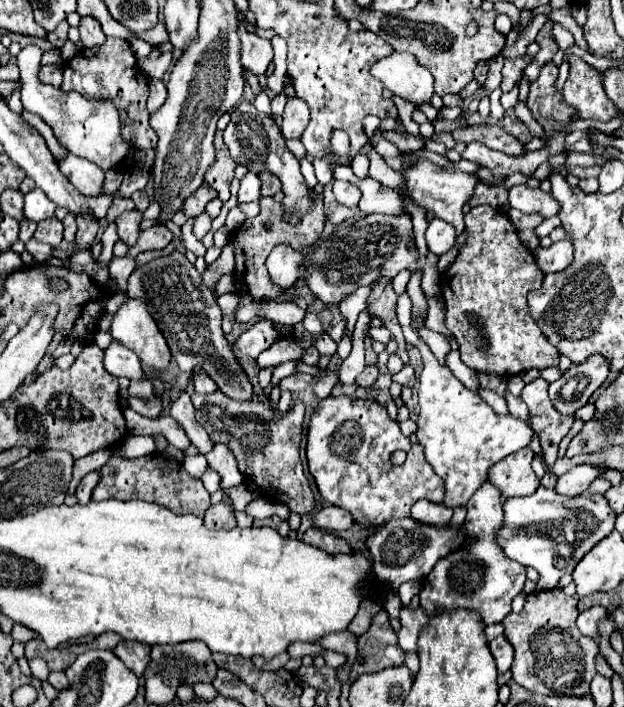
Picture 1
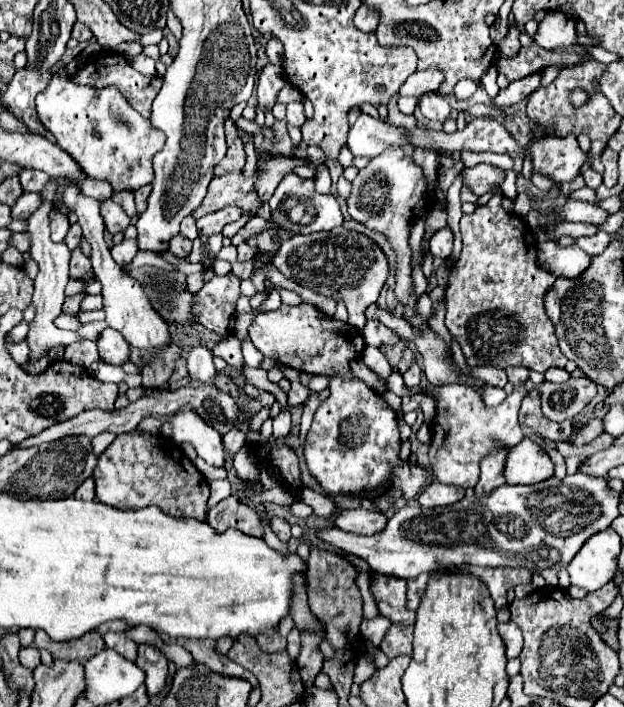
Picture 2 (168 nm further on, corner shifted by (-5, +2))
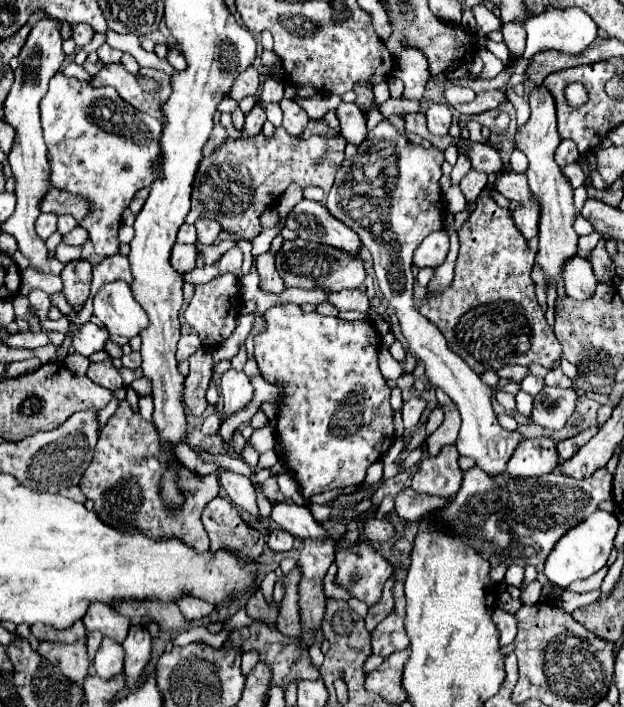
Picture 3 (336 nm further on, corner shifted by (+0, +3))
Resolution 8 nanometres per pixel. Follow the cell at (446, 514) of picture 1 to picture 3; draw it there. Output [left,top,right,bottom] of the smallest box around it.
[412,446,462,496]

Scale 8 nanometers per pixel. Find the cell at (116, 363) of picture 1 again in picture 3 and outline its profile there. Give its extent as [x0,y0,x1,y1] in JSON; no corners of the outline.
[72,322,110,356]

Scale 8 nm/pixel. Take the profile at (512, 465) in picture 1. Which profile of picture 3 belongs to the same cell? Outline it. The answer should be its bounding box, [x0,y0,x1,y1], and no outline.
[506,438,558,478]

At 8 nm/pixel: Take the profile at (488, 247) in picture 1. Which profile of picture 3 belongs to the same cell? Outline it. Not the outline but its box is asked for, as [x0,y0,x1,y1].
[420,188,562,372]

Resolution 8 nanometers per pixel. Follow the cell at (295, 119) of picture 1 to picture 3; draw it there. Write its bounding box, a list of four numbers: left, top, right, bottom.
[280,98,308,136]

